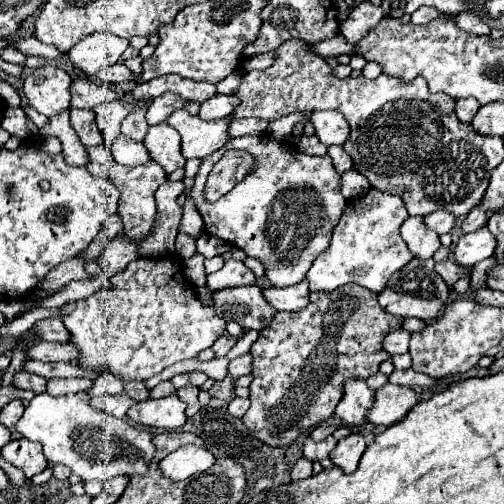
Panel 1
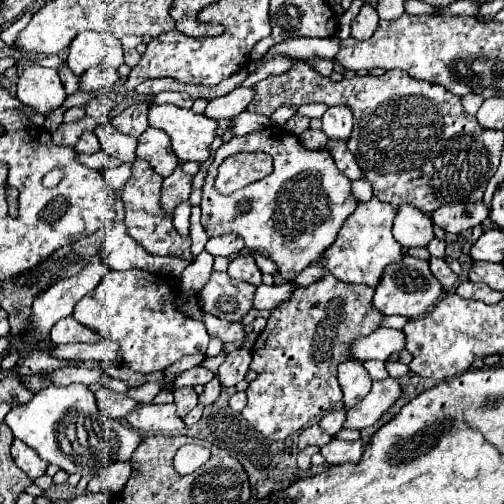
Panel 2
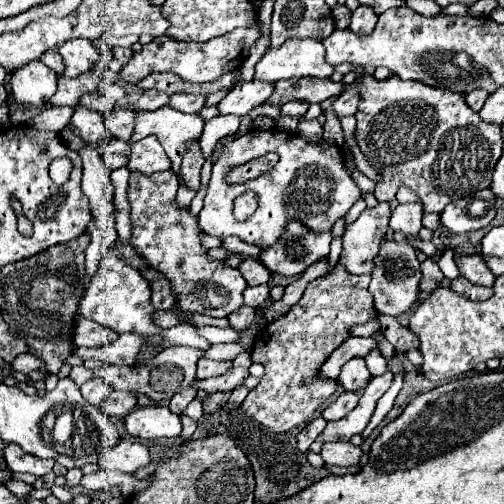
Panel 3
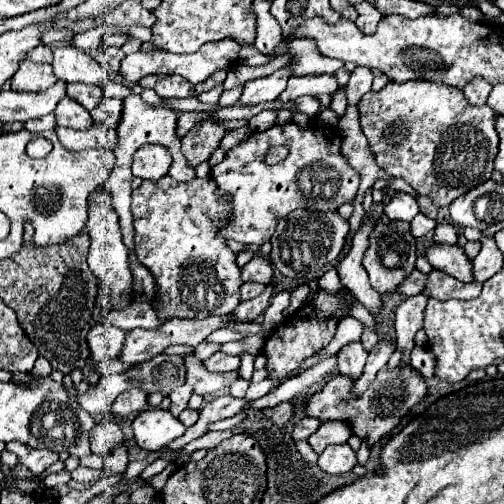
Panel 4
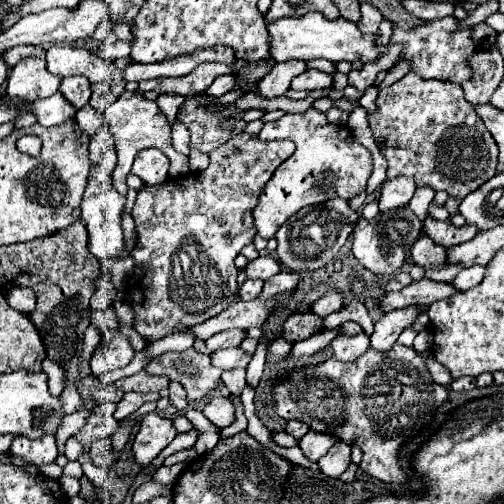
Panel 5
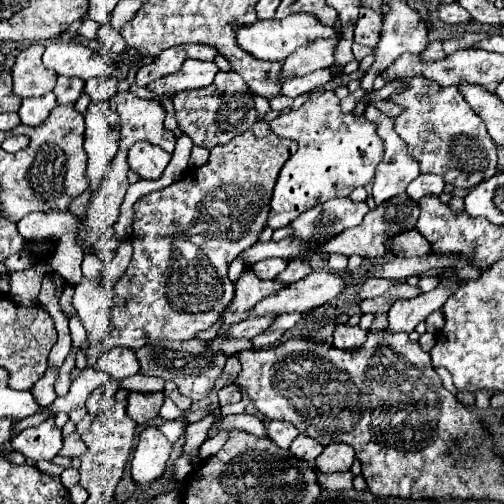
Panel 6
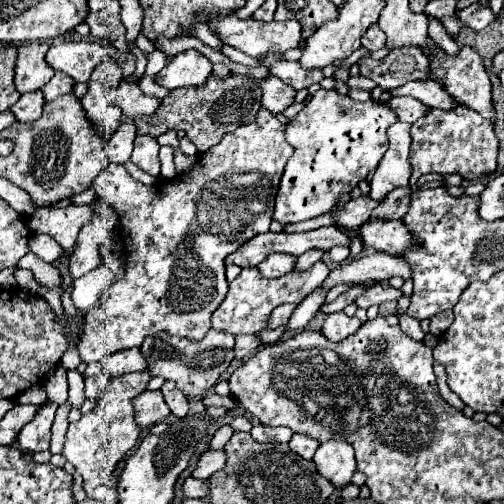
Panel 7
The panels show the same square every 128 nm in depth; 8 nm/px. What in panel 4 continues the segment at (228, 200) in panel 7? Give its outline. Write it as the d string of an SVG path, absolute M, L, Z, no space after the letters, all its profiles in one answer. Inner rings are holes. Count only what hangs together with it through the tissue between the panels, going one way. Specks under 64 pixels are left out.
M272 146L266 156L264 156L264 162L266 164L278 164L280 160L284 160L288 156L288 148L286 146ZM164 176L158 182L144 180L142 186L132 192L132 214L134 214L134 228L136 228L136 238L134 238L136 240L136 256L138 256L138 262L142 266L146 266L152 272L154 280L156 280L156 298L150 304L156 310L156 316L158 316L160 322L166 322L168 318L170 320L172 318L206 318L206 316L210 316L210 312L220 316L220 314L232 312L232 308L236 308L240 304L238 290L242 286L242 278L240 278L240 268L236 264L236 254L228 248L226 236L220 236L220 230L218 230L218 228L224 226L224 220L228 220L228 216L232 216L230 210L232 210L232 204L228 204L228 196L216 196L216 182L212 178L208 178L208 180L194 178L188 184L184 184L184 182L172 180L170 176Z

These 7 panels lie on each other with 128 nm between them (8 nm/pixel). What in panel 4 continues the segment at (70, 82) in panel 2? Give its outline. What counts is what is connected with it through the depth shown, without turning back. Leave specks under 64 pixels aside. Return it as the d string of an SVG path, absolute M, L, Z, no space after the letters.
M40 44L40 46L32 48L32 52L28 52L26 60L32 60L32 62L46 62L46 64L50 64L50 62L52 62L52 48Z

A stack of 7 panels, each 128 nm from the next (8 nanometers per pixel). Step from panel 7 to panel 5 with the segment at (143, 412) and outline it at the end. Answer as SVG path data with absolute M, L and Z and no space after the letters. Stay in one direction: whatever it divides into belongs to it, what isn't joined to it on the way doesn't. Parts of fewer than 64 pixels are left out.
M126 392L126 396L118 402L118 410L116 410L116 420L122 422L126 416L130 416L132 412L136 412L144 402L150 402L150 400L160 400L160 394L140 394L140 392Z

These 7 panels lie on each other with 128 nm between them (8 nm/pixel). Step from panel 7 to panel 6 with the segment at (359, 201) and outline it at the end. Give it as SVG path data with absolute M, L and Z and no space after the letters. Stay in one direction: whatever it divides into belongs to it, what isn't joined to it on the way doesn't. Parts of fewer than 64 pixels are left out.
M350 198L328 200L300 214L292 222L292 236L308 240L310 246L314 246L320 240L328 240L346 228L354 228L362 222L368 210L370 208L366 202L352 202Z

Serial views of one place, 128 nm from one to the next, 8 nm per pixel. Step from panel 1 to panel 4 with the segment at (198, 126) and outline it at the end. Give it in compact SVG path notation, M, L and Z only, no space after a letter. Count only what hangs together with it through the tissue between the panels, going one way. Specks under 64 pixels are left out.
M130 94L124 98L122 102L122 118L118 122L116 134L118 134L118 144L114 146L114 154L116 154L116 164L112 168L110 174L110 190L114 194L114 208L120 216L120 226L122 226L122 238L128 250L134 250L134 226L132 226L132 212L130 212L130 196L132 196L132 188L130 188L130 166L132 166L132 156L134 152L142 146L142 144L160 144L164 146L170 154L172 154L172 166L168 176L172 176L178 182L190 182L196 178L194 168L190 168L188 160L184 158L181 152L181 140L176 136L176 110L168 108L168 106L154 106L144 102L138 94Z

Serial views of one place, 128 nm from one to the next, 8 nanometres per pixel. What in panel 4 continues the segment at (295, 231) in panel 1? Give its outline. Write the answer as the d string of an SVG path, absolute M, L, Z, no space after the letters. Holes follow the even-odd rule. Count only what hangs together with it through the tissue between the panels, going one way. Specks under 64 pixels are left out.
M288 122L274 124L264 132L254 132L248 140L228 150L228 156L232 158L224 158L212 168L218 192L228 192L232 196L232 218L220 234L244 244L264 244L272 238L272 232L282 216L296 208L328 212L352 202L360 186L360 174L342 156L340 144L340 132L334 128L302 128L296 122ZM280 144L290 148L288 158L276 166L266 166L262 162L266 148Z

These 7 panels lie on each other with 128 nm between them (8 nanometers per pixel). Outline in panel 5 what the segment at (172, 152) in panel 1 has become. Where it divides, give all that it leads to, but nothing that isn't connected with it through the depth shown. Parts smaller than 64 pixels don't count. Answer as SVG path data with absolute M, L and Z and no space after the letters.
M146 148L140 150L134 164L132 164L132 174L142 178L144 184L162 184L168 176L168 158L164 152L156 148Z

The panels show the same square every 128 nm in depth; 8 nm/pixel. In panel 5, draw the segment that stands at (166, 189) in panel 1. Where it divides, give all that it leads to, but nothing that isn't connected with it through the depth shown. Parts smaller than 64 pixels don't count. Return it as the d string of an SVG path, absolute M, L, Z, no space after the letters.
M210 96L202 100L186 98L178 110L178 120L190 132L190 148L206 154L244 132L246 122L242 116L244 112L234 102L222 104Z

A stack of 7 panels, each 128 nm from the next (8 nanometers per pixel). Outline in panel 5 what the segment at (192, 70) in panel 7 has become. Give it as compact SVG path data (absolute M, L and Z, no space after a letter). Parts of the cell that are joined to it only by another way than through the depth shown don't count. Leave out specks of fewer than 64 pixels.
M200 64L200 68L196 68L196 72L190 72L188 76L178 76L172 80L144 80L144 82L140 82L140 90L154 90L158 94L176 92L176 94L188 98L188 96L196 96L196 94L206 92L206 88L220 74L230 74L230 66L226 66L226 64Z

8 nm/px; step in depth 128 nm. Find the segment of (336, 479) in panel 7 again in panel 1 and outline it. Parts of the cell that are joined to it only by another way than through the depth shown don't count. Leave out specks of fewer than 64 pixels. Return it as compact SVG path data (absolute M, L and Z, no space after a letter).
M354 432L354 434L350 434L348 438L338 440L336 448L332 450L330 460L332 460L338 468L342 468L344 472L350 474L350 472L354 472L354 470L358 468L358 462L360 462L360 458L362 458L364 450L366 450L366 440L364 440L364 436Z

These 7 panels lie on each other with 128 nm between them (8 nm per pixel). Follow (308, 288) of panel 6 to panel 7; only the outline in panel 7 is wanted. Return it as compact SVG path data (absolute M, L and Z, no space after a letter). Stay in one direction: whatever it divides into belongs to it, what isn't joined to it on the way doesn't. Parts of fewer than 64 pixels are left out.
M374 252L370 256L360 256L360 258L354 258L352 262L338 264L330 272L330 276L322 284L322 288L332 288L340 282L360 284L360 282L366 282L370 278L380 282L380 280L390 280L392 276L402 276L404 280L408 280L412 276L412 270L398 256L390 256L390 254L384 254L384 252Z

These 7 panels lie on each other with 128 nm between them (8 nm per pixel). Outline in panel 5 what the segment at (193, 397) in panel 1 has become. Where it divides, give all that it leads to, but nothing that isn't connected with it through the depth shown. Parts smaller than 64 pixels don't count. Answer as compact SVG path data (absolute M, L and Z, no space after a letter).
M170 382L168 386L170 392L170 404L178 408L178 412L184 412L188 408L188 400L186 400L186 392L178 382Z

